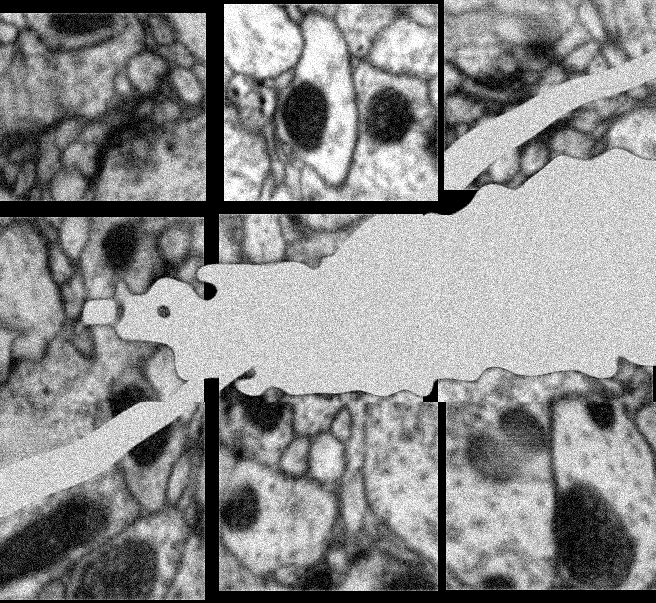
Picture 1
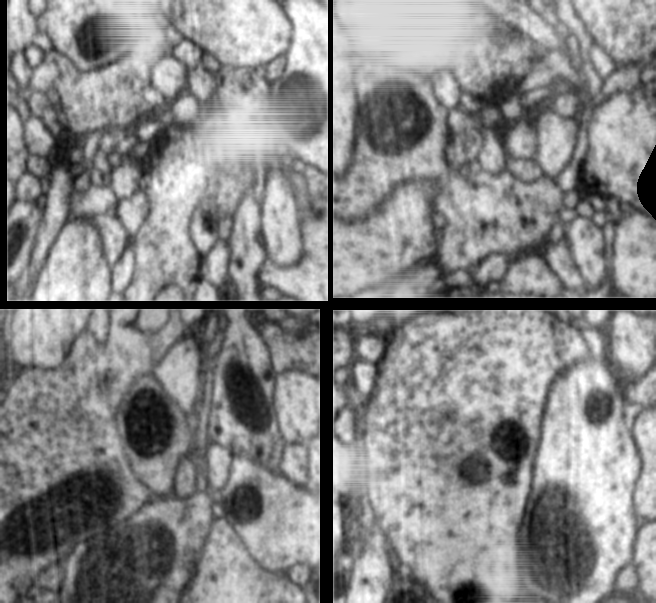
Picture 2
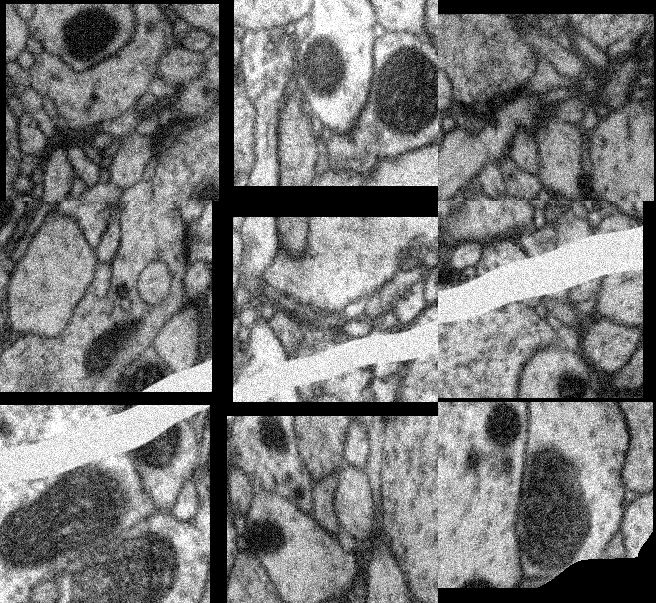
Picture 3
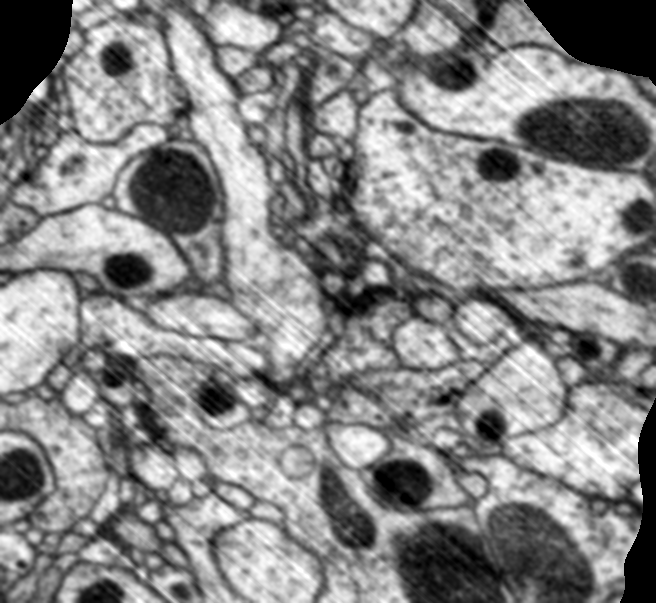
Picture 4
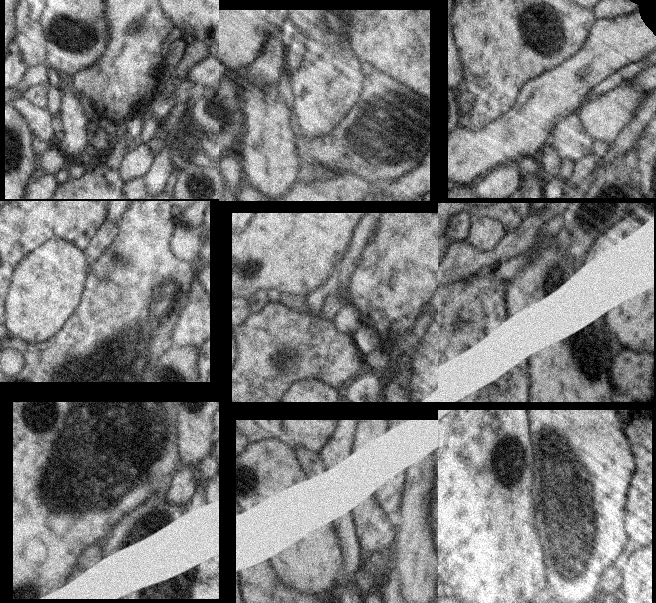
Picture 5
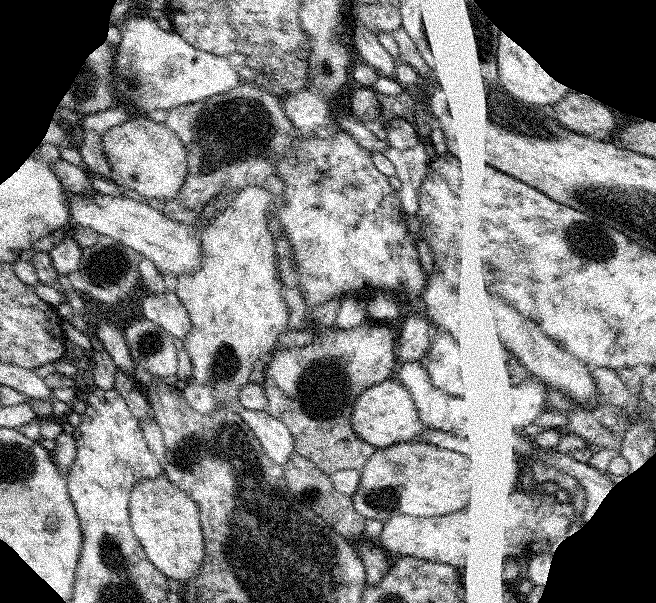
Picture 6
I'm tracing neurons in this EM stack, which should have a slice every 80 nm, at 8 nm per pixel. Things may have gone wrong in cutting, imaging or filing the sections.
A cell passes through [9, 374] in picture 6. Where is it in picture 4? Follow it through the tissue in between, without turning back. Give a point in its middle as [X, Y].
[128, 527]

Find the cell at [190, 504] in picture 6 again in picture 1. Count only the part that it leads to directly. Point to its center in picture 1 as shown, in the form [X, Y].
[27, 307]

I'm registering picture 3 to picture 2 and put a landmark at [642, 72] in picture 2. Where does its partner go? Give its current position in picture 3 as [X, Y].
[631, 79]

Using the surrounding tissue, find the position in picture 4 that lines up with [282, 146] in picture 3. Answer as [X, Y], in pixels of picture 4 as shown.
[201, 334]

